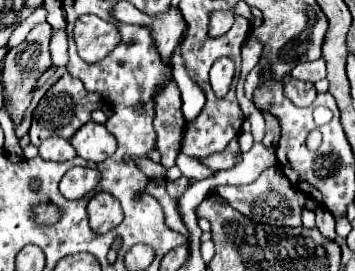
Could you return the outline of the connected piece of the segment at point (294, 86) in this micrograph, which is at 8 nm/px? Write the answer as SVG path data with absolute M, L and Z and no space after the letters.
M289 80L285 86L285 96L295 104L295 106L311 106L317 90L311 82L303 82L303 80Z

